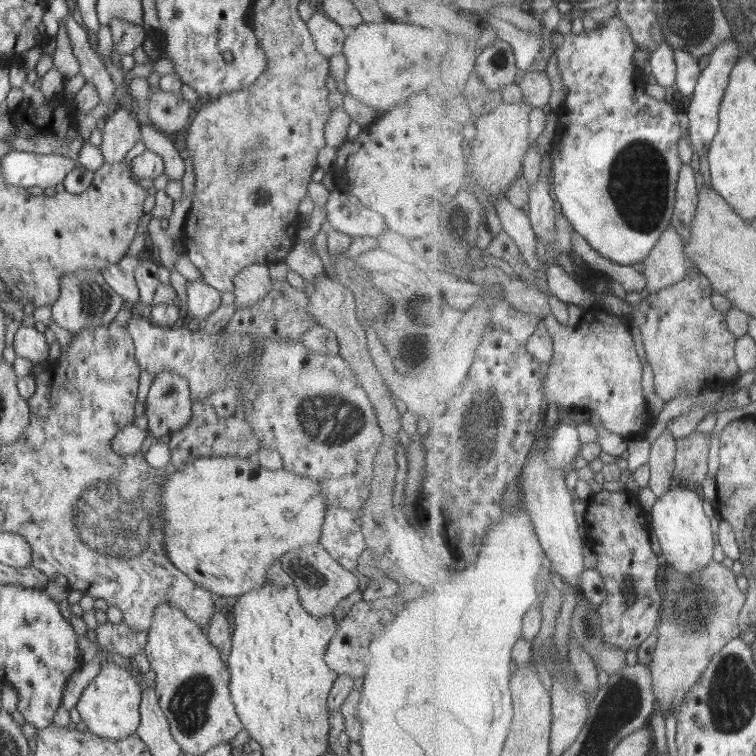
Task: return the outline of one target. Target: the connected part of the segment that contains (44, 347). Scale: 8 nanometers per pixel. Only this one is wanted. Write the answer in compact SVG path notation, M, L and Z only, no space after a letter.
M30 321L22 324L16 331L13 347L17 356L29 359L32 363L47 362L49 344L46 342L44 333L35 329Z

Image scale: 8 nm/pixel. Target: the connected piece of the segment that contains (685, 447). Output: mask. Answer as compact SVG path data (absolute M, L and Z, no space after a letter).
M697 431L688 438L680 439L678 447L677 482L699 486L710 474L712 433Z

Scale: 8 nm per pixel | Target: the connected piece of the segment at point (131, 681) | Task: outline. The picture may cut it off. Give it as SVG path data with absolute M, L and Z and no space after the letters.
M104 662L97 675L82 691L77 702L77 710L88 730L102 738L121 739L137 732L141 721L139 706L142 691L132 672L115 663Z

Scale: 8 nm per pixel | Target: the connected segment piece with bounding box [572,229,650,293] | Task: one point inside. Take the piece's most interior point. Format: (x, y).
(633, 280)

